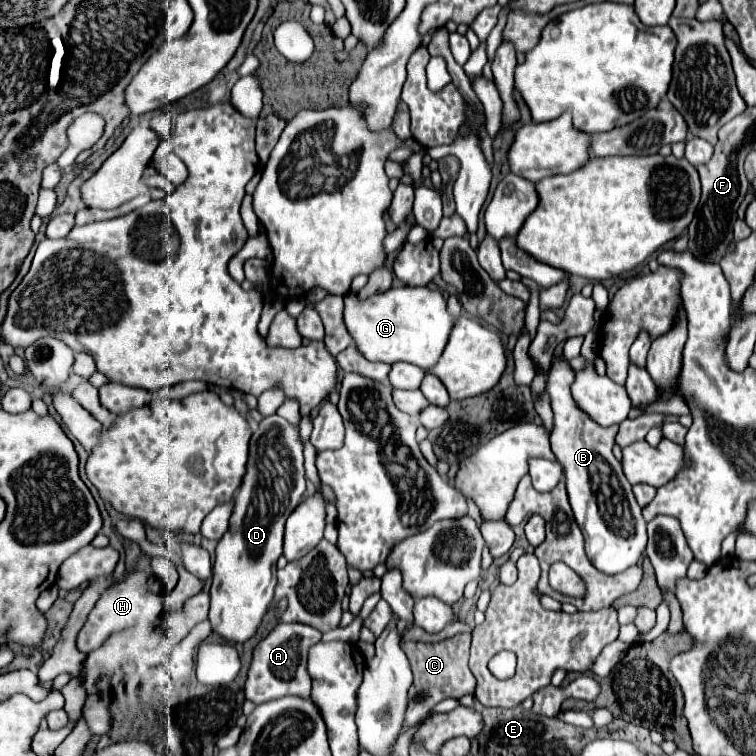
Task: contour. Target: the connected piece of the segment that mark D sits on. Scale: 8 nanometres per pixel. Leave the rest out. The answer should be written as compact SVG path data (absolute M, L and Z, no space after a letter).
M278 415L264 417L258 423L258 429L250 437L246 473L240 483L240 489L232 499L234 511L230 517L230 527L216 545L216 559L212 569L214 575L210 587L210 597L212 597L210 623L212 623L212 631L222 635L224 639L244 643L256 633L264 613L268 611L276 587L276 561L282 555L284 523L288 515L294 511L294 507L300 505L304 491L306 491L306 473L304 473L304 455L302 455L298 427Z

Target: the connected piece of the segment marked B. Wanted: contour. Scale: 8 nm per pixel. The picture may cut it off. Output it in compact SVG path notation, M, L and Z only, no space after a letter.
M554 359L546 381L546 391L550 393L554 411L550 443L558 463L564 469L570 507L578 527L582 529L586 555L596 569L606 575L616 575L642 561L646 551L646 521L634 499L632 485L624 479L620 461L612 453L618 427L600 427L586 413L582 413L570 395L572 381L574 371L568 361Z

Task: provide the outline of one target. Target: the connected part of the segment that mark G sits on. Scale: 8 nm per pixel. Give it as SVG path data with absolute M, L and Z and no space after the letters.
M392 287L368 299L360 299L356 293L346 293L344 325L364 359L382 363L406 361L426 371L440 359L454 327L454 319L448 315L440 291L428 287Z

